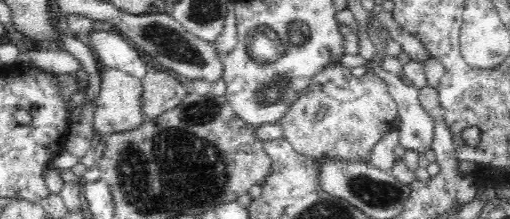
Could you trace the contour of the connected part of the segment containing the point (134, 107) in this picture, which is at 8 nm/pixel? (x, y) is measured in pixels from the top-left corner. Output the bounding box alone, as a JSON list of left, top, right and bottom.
[94,67,145,138]

